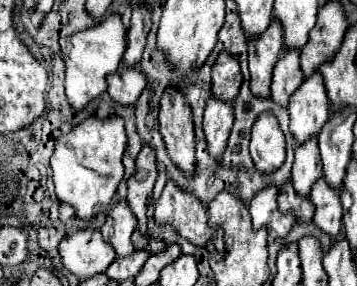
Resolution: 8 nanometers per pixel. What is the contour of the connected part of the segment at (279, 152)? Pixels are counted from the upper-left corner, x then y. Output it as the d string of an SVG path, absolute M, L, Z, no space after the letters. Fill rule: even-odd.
M265 111L253 125L251 131L251 157L255 167L263 173L271 173L283 165L285 157L285 135L273 113Z

